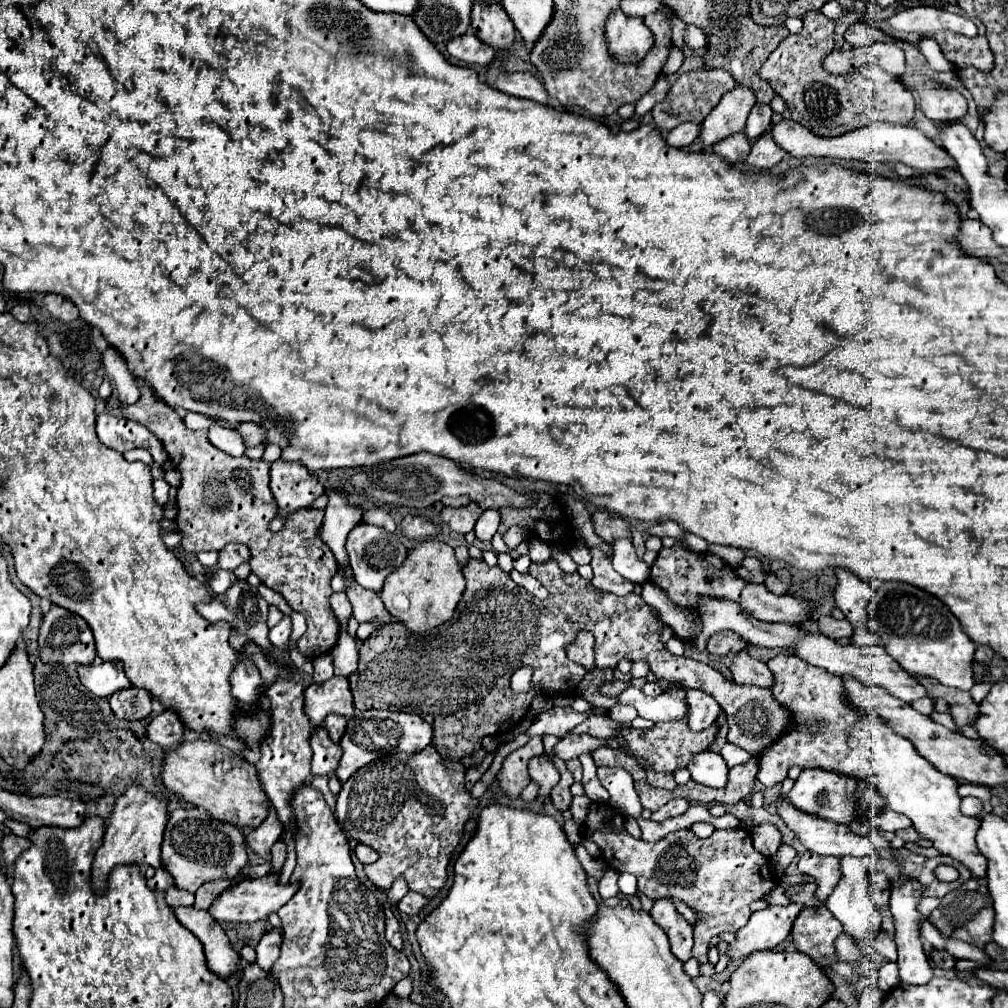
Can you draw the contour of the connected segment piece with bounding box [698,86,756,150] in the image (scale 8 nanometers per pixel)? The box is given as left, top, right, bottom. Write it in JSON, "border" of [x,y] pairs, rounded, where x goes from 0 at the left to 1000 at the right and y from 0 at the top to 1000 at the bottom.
{"border":[[[730,85],[726,93],[718,93],[718,97],[712,101],[712,105],[698,117],[694,123],[694,139],[700,149],[704,149],[710,141],[738,131],[740,117],[744,109],[748,107],[750,97],[746,95],[744,87]]]}

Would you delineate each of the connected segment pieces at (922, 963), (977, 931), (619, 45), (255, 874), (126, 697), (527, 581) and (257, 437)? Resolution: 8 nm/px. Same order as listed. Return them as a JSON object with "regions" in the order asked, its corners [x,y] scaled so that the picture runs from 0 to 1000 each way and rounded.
{"regions":[[[[893,865],[891,875],[883,877],[883,905],[887,909],[887,917],[889,917],[889,938],[891,938],[891,960],[893,960],[893,972],[901,974],[901,976],[917,976],[925,972],[925,958],[921,956],[921,950],[917,946],[915,935],[913,935],[913,917],[917,913],[921,913],[919,909],[915,909],[911,905],[911,897],[917,889],[919,879],[913,877],[909,871],[899,869],[897,865]]],[[[962,871],[952,881],[944,883],[944,887],[938,887],[933,899],[923,907],[923,915],[938,929],[952,931],[966,938],[976,940],[976,937],[982,935],[986,927],[986,901],[984,901],[984,891],[978,875],[970,871]]],[[[617,10],[603,16],[601,38],[603,38],[603,44],[605,44],[605,54],[613,62],[633,62],[647,46],[647,32],[639,26],[637,18],[625,18]]],[[[263,855],[262,857],[256,859],[242,861],[239,866],[248,872],[254,872],[265,868],[268,861],[268,855]]],[[[123,683],[107,690],[109,702],[117,712],[123,714],[143,714],[149,710],[149,688],[139,683]]],[[[508,565],[508,567],[506,567],[506,571],[508,571],[508,575],[510,575],[510,577],[514,577],[516,581],[520,581],[528,591],[536,591],[536,579],[534,579],[534,575],[532,575],[528,569]]],[[[238,421],[234,427],[242,433],[244,442],[256,442],[264,437],[264,425],[258,421]]]]}

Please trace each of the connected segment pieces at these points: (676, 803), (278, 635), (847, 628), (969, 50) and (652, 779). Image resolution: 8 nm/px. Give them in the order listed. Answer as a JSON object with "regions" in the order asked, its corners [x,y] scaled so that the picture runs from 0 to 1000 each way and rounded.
{"regions":[[[[679,792],[667,794],[667,796],[663,796],[659,802],[655,802],[653,806],[649,806],[649,808],[647,808],[647,813],[649,813],[649,815],[657,815],[657,813],[661,813],[661,812],[675,810],[675,808],[679,808],[679,806],[683,804],[683,800],[685,800],[685,798],[683,798]]],[[[282,611],[270,625],[268,625],[268,637],[276,643],[284,643],[286,641],[286,633],[288,633],[288,619],[290,613]]],[[[823,609],[812,613],[812,623],[813,623],[813,627],[815,627],[817,631],[829,633],[829,635],[833,635],[833,633],[843,633],[843,631],[845,631],[845,621],[843,621],[843,617],[841,617],[841,615],[829,615],[829,613],[825,613]]],[[[972,24],[972,32],[968,38],[956,38],[956,52],[940,52],[940,60],[948,67],[956,67],[958,63],[964,63],[974,71],[982,71],[984,69],[984,52],[976,36],[976,26]]],[[[639,758],[639,764],[641,764],[642,775],[645,776],[645,780],[649,780],[649,782],[659,782],[659,784],[671,784],[671,776],[669,776],[669,770],[665,768],[665,770],[661,770],[661,768],[653,768],[653,766],[649,766],[647,762],[643,762],[641,758]]]]}

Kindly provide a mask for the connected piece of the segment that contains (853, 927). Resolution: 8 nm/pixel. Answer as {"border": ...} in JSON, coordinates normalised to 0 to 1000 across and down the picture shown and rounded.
{"border":[[[835,849],[835,873],[831,875],[831,879],[827,881],[827,885],[821,891],[821,903],[835,915],[837,923],[841,929],[845,929],[851,938],[855,940],[855,944],[865,950],[865,938],[861,938],[861,935],[865,935],[865,931],[871,927],[873,923],[873,915],[875,909],[869,901],[869,897],[863,891],[861,879],[863,879],[863,851],[847,851],[847,849]]]}

